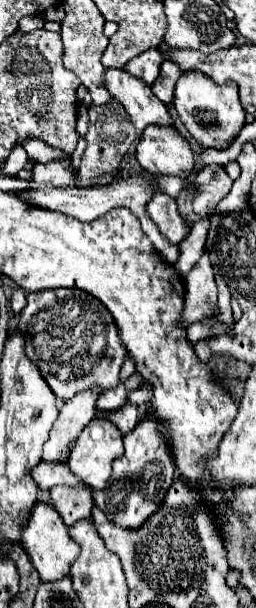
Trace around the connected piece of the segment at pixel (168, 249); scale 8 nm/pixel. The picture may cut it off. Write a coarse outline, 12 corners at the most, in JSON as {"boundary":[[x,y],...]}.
{"boundary":[[135,173],[97,187],[39,187],[23,201],[93,221],[115,207],[137,215],[167,263],[179,247],[147,215],[155,187]]}

